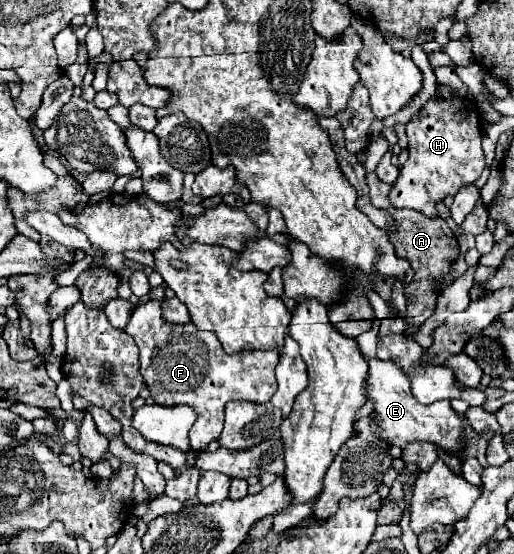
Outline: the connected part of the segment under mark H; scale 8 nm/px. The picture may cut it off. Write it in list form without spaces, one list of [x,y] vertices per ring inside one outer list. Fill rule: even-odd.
[[[439,84],[435,96],[407,122],[405,132],[409,138],[409,158],[391,188],[391,202],[397,208],[413,208],[425,216],[437,216],[435,204],[445,196],[457,194],[461,186],[475,182],[485,168],[477,106],[471,98],[459,96],[451,86]]]

